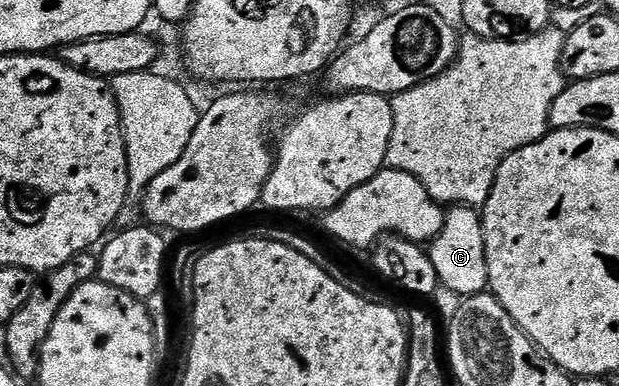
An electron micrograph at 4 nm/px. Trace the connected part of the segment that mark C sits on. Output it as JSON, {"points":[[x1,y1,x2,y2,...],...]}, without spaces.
{"points":[[455,208,443,217,443,229,429,245,433,270,437,270,439,283,444,289,456,292,456,297,466,298,488,291,489,270,485,262,485,234,483,218,471,208]]}

